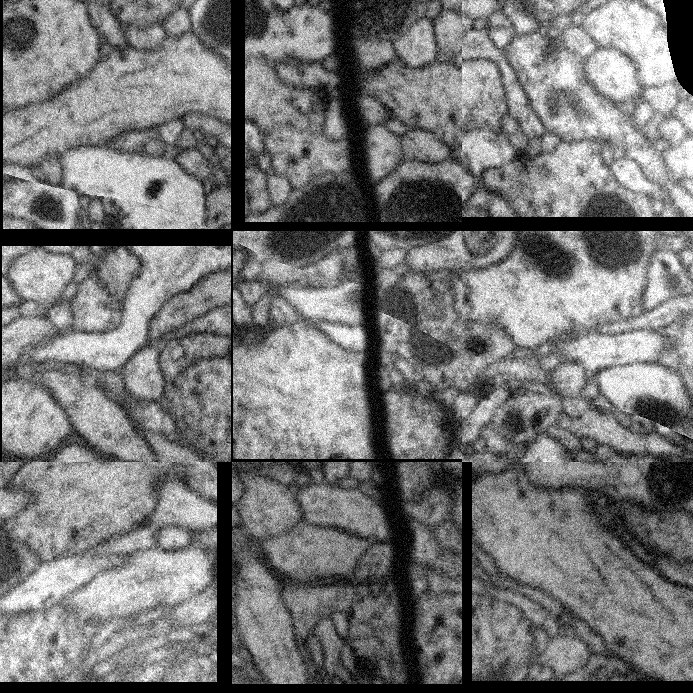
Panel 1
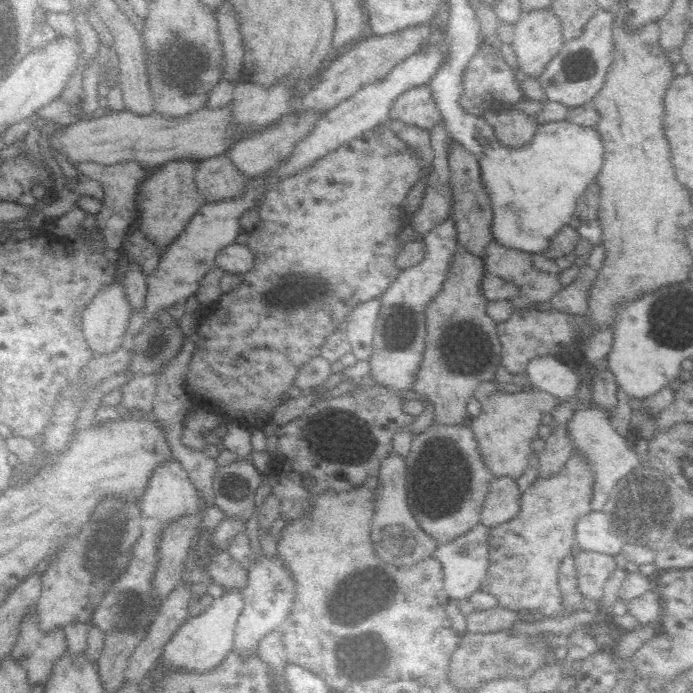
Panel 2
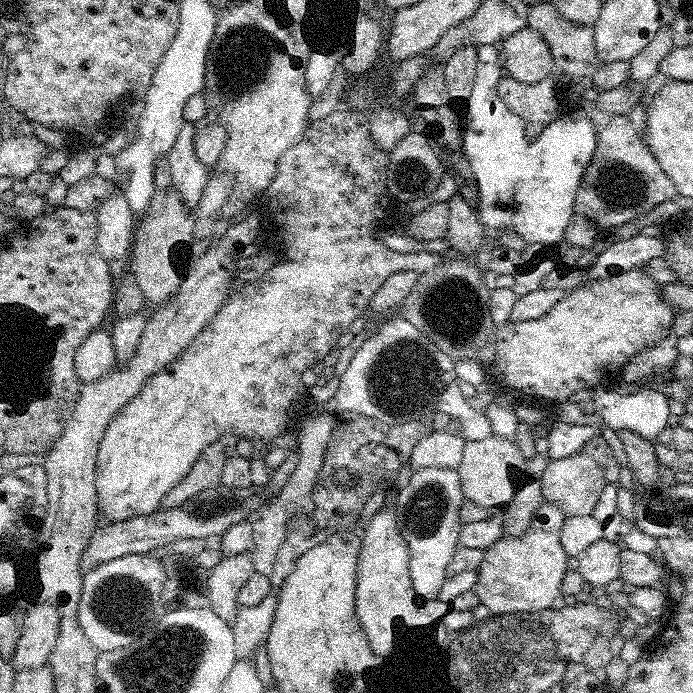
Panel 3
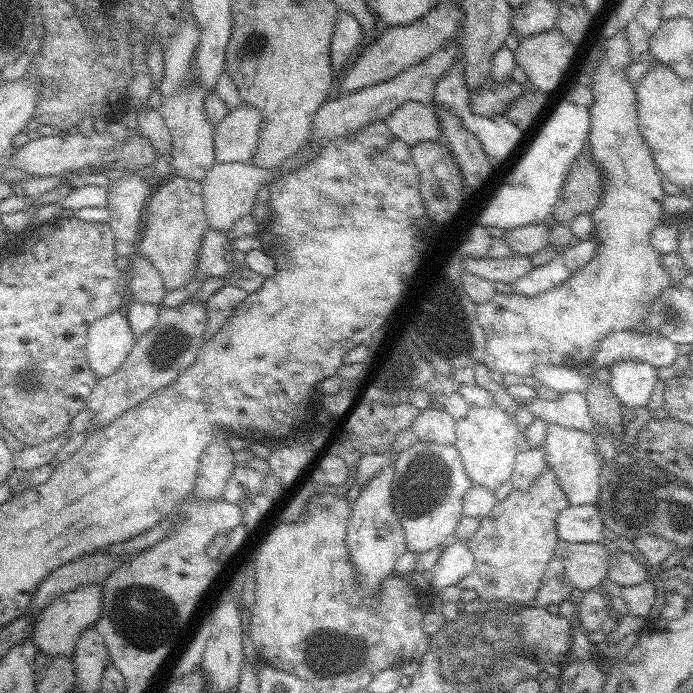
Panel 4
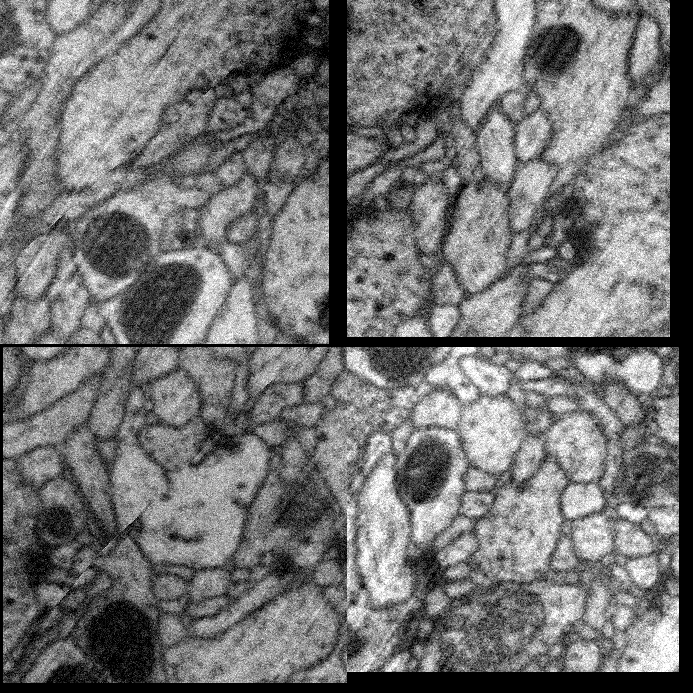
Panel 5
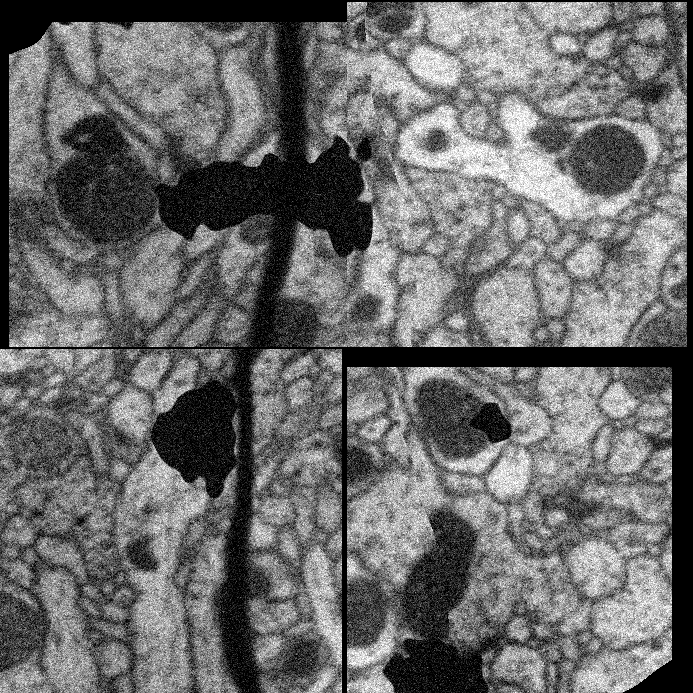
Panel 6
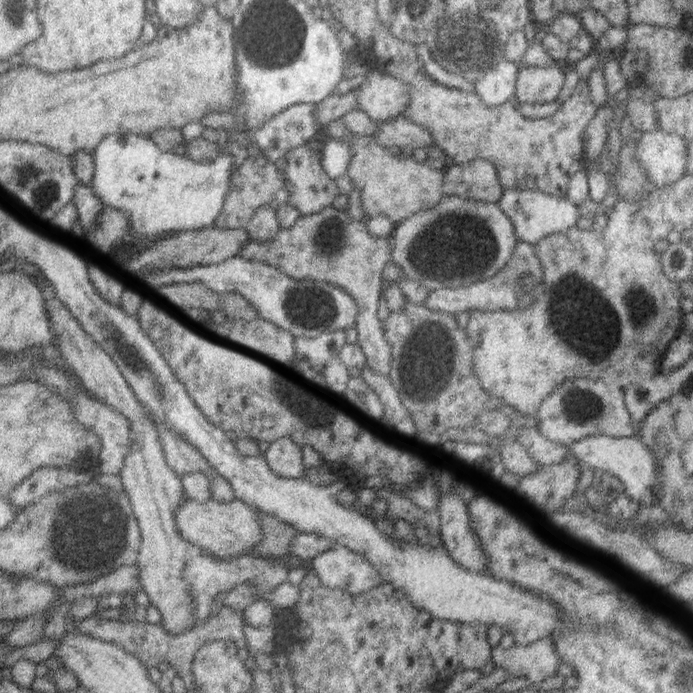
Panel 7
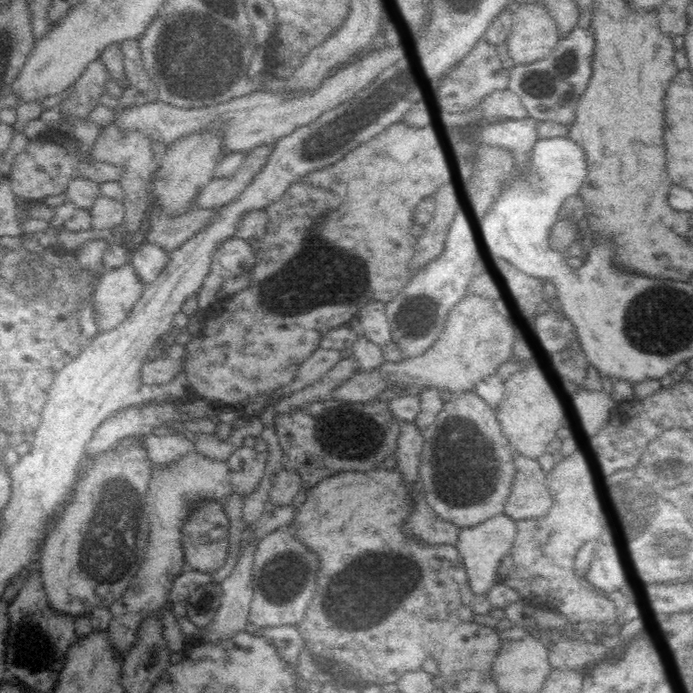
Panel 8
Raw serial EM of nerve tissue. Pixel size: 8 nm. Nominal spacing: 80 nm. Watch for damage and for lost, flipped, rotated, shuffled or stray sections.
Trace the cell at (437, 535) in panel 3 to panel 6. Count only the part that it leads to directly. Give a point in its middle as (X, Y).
(462, 424)

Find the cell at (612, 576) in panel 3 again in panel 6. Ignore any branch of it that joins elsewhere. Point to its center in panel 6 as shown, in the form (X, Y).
(631, 449)

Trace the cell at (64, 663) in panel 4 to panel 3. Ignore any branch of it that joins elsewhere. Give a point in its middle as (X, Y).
(34, 689)

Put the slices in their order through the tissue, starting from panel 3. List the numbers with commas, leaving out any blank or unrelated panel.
3, 5, 4, 1, 2, 7, 8, 6

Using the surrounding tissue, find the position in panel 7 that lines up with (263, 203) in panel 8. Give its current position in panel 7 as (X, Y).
(228, 445)

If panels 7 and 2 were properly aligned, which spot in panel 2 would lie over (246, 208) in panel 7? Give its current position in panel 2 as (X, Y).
(508, 273)

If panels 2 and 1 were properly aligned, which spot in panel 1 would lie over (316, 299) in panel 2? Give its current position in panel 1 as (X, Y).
(356, 389)

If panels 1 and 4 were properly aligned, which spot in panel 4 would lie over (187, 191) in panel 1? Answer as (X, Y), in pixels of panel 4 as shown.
(506, 216)

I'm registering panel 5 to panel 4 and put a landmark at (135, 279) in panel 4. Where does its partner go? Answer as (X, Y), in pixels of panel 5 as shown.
(440, 273)

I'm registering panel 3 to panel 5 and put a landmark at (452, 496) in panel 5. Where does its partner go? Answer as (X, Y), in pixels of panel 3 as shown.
(456, 528)

